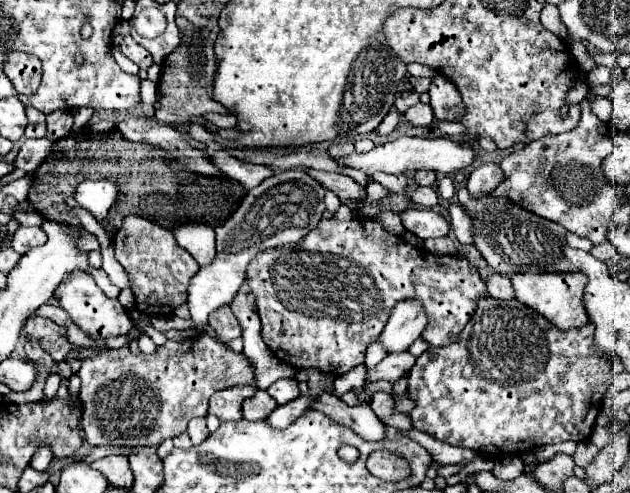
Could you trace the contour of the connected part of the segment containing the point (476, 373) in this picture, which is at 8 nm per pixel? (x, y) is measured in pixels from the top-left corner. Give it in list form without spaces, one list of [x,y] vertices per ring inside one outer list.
[[[481,298],[477,312],[473,314],[471,322],[465,326],[463,336],[461,336],[461,338],[467,338],[467,342],[455,342],[455,344],[443,346],[443,348],[429,348],[427,352],[423,352],[417,358],[415,370],[411,370],[409,386],[407,386],[407,396],[415,402],[415,408],[409,412],[411,426],[421,432],[427,432],[429,436],[433,436],[435,440],[441,440],[445,444],[469,448],[477,454],[485,454],[485,456],[493,456],[493,458],[497,458],[499,454],[511,456],[515,452],[517,452],[517,456],[523,456],[533,448],[539,448],[545,444],[557,444],[557,442],[565,442],[565,440],[573,440],[573,442],[587,440],[591,436],[591,430],[595,424],[595,412],[599,416],[601,400],[611,386],[611,362],[593,348],[593,332],[595,332],[593,324],[587,324],[587,326],[575,328],[575,330],[567,330],[567,332],[557,330],[541,314],[535,314],[531,308],[523,306],[515,298],[507,300],[507,302],[495,302],[495,298]]]

